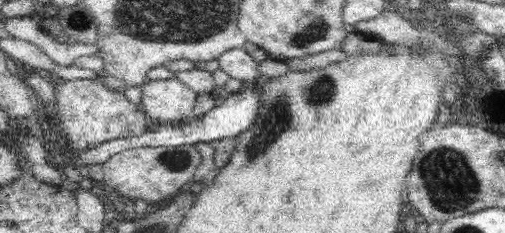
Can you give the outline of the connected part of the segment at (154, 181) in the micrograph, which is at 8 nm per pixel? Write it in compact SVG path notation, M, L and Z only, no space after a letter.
M136 146L106 159L102 164L103 181L126 198L136 200L142 198L152 206L159 200L176 195L176 192L192 180L198 166L201 165L199 146Z

